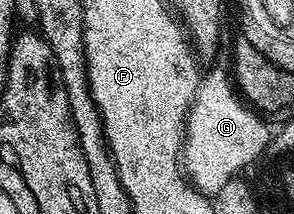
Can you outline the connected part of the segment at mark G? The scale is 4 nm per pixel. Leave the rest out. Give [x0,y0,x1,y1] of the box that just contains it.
[182,75,270,197]

